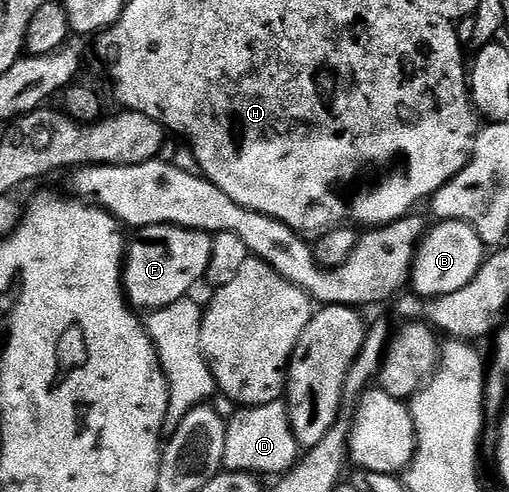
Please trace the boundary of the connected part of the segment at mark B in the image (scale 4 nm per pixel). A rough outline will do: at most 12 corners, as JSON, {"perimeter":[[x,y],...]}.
{"perimeter":[[436,221],[416,248],[411,292],[450,295],[478,275],[474,227]]}

